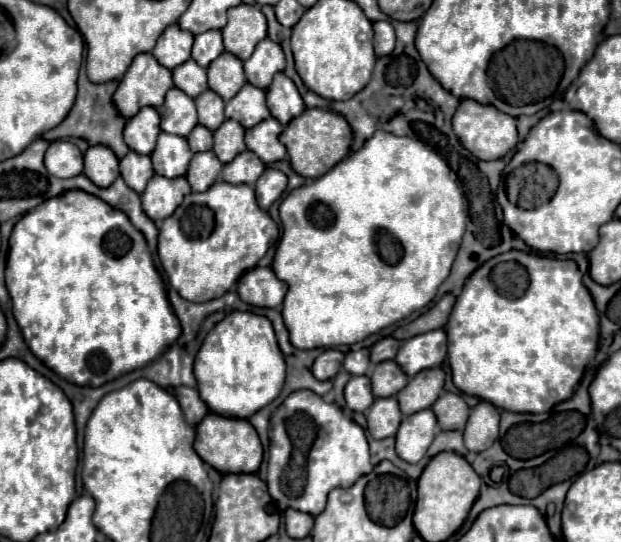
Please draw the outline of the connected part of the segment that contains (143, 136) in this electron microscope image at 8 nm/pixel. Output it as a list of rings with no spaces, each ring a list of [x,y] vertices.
[[[143,107],[137,115],[129,117],[123,131],[129,149],[143,155],[149,155],[155,149],[159,133],[159,113],[153,107]]]

